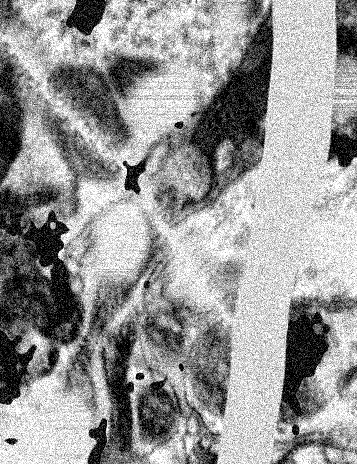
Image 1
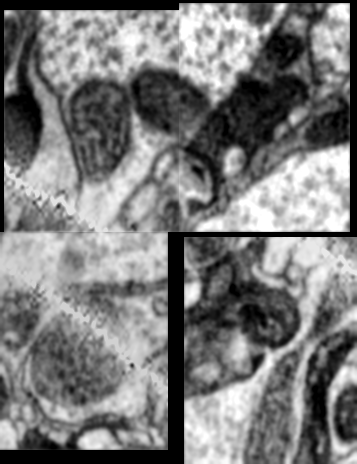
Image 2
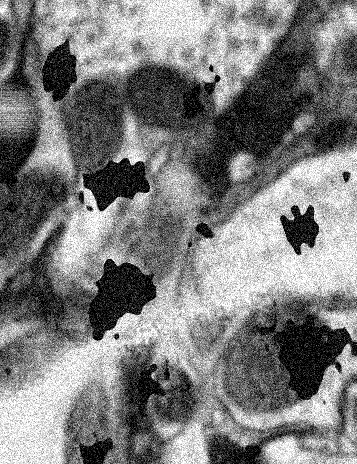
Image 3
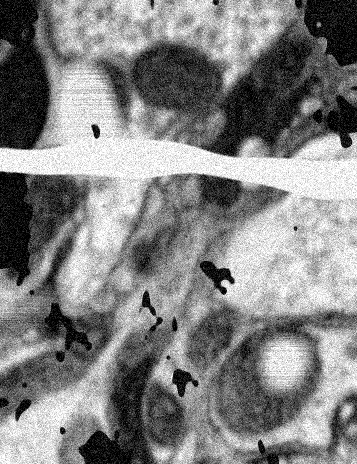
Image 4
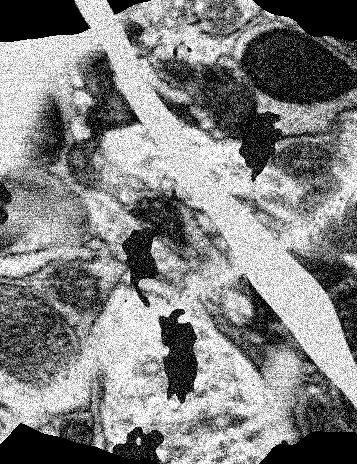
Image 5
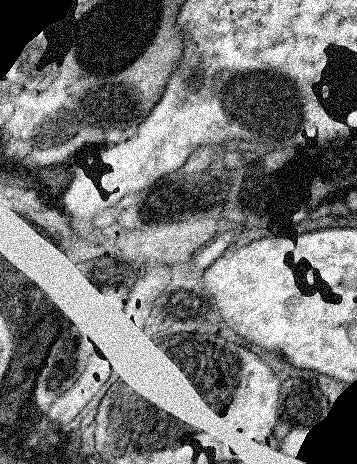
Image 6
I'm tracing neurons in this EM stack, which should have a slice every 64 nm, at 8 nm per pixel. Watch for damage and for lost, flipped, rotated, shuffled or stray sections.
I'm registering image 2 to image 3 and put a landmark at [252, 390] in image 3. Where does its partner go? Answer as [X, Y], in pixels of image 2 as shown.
[61, 383]

